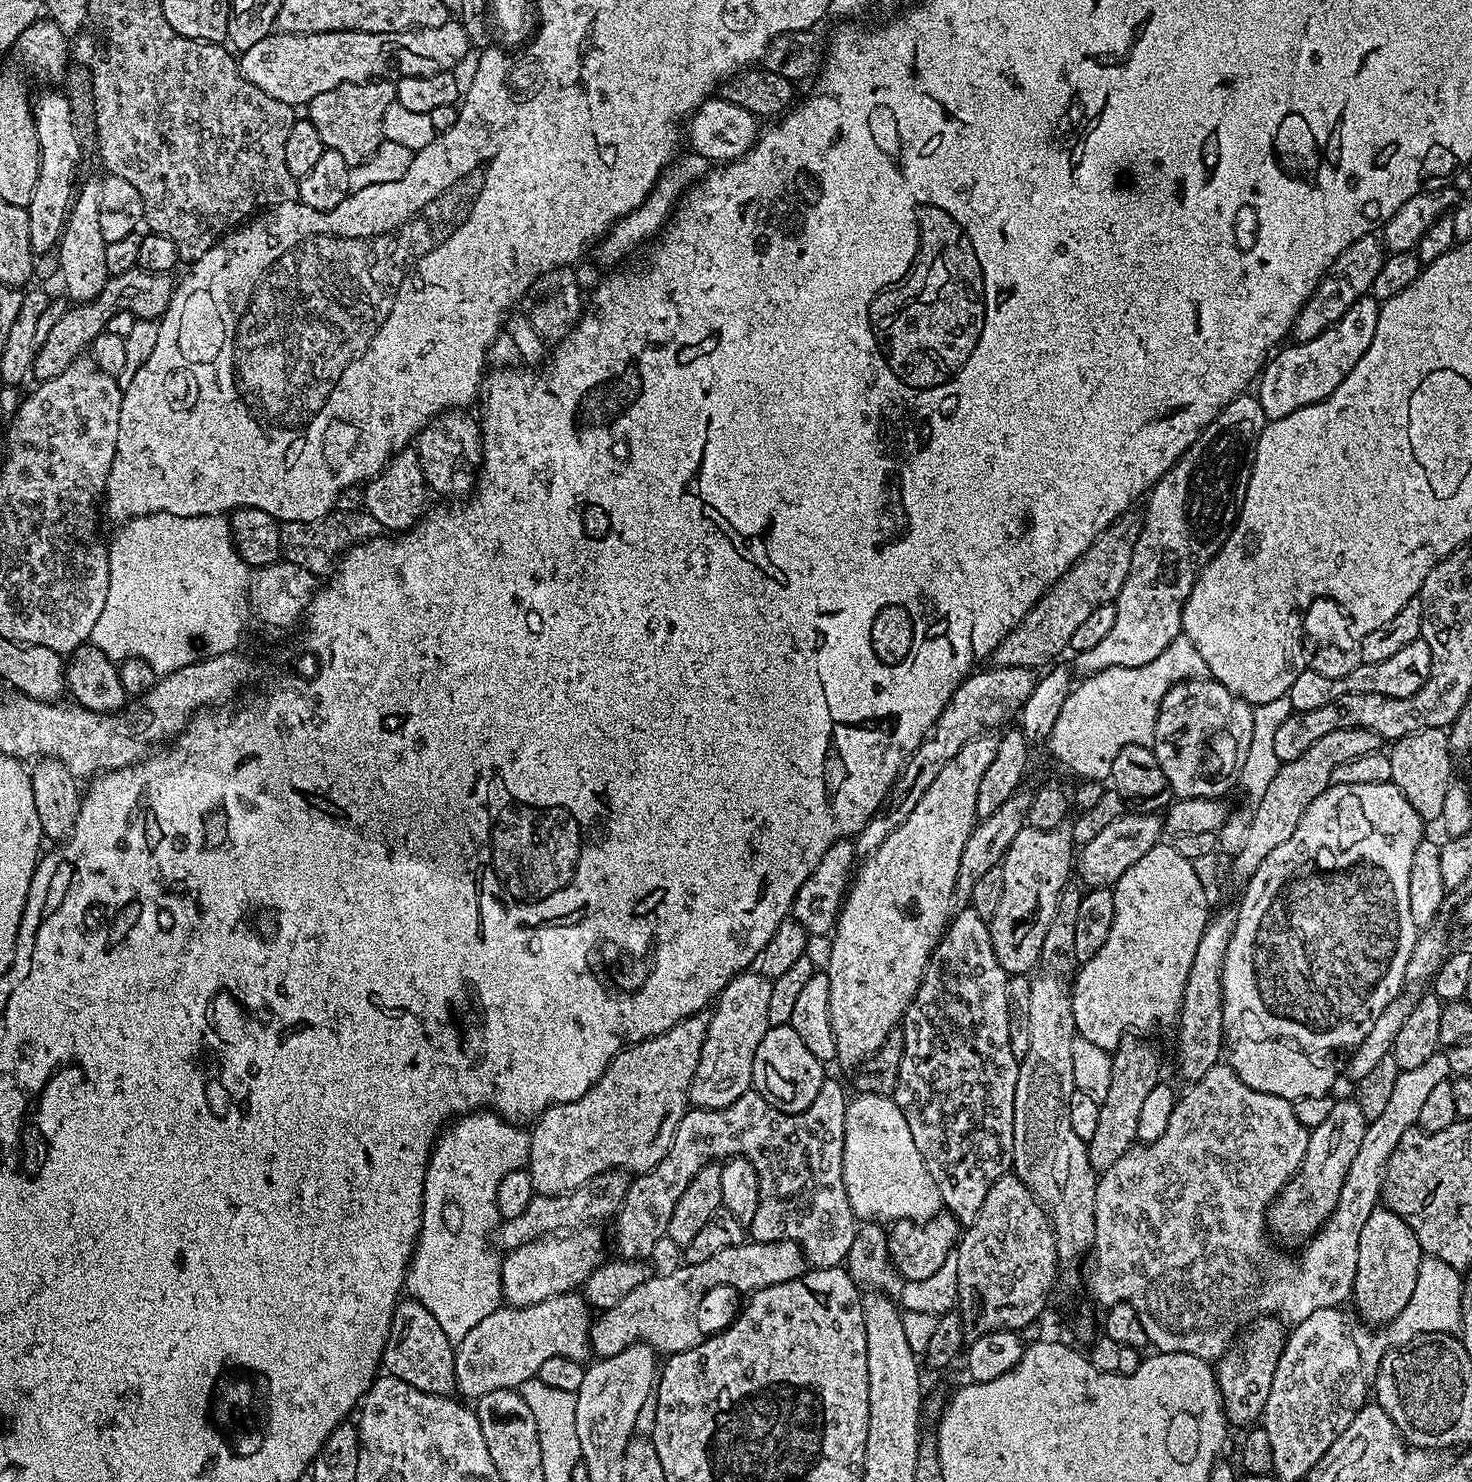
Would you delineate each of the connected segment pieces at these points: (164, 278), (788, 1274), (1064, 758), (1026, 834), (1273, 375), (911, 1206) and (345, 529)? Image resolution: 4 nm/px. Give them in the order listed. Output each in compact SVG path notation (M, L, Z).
M139 266L126 270L126 274L109 276L106 286L102 286L102 294L98 294L90 302L80 302L68 306L64 313L43 333L39 341L36 357L32 360L31 375L37 381L58 378L62 370L66 370L74 361L81 359L83 350L91 345L98 333L105 331L108 320L119 312L133 312L137 320L157 320L164 315L174 291L173 277L167 272L148 272Z
M789 1240L778 1242L745 1242L738 1246L730 1246L730 1250L722 1250L706 1258L706 1262L697 1264L681 1263L680 1268L668 1272L665 1276L649 1275L642 1286L630 1290L622 1302L618 1302L612 1308L603 1309L595 1317L594 1327L590 1333L592 1350L597 1357L613 1356L622 1350L626 1350L629 1344L648 1344L658 1354L671 1354L690 1350L698 1342L698 1331L695 1322L695 1311L702 1301L703 1295L716 1286L730 1286L737 1289L741 1294L751 1294L762 1290L766 1286L778 1286L778 1282L790 1282L794 1278L804 1275L806 1261L804 1251L800 1245Z
M1181 634L1146 666L1114 666L1083 677L1066 702L1062 702L1058 722L1054 722L1054 730L1050 730L1046 748L1052 751L1054 759L1064 764L1092 764L1091 779L1107 781L1118 750L1131 744L1151 745L1160 703L1168 691L1183 680L1202 680L1207 676L1208 667L1202 662L1202 654L1194 650L1190 638Z
M1026 826L1018 830L1014 842L1010 842L1002 861L1002 902L998 902L998 910L994 910L990 921L994 954L998 954L998 962L1009 974L1028 974L1031 973L1032 967L1040 964L1042 942L1046 939L1046 930L1050 930L1050 921L1054 918L1058 898L1064 887L1070 883L1073 872L1074 845L1072 833L1067 827L1042 830Z
M1371 294L1362 296L1354 302L1354 306L1350 306L1350 310L1346 310L1346 314L1342 314L1336 324L1318 334L1318 338L1310 338L1310 342L1301 344L1289 343L1289 348L1281 347L1265 363L1258 377L1260 389L1254 392L1264 411L1265 421L1286 418L1286 414L1294 414L1294 410L1302 410L1302 406L1322 402L1334 394L1334 390L1342 386L1346 374L1358 366L1362 354L1370 350L1374 330L1378 330L1380 306L1381 301L1375 300Z
M859 1093L849 1101L842 1174L857 1221L923 1222L942 1210L938 1186L930 1170L926 1170L906 1116L893 1097Z
M333 510L321 520L315 520L309 524L306 522L281 523L280 551L283 559L288 560L294 566L302 566L302 570L324 574L335 565L342 553L351 548L353 544L358 544L362 540L370 540L373 536L381 535L381 532L378 518L374 518L366 511Z

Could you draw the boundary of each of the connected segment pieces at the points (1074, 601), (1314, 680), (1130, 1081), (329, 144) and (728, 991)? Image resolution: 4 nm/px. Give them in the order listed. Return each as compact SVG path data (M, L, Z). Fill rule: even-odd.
M1129 510L1100 533L1098 539L1075 560L1072 568L1062 574L1062 578L1058 578L1058 582L1024 615L1020 625L1002 638L1000 645L992 651L991 663L997 668L1018 666L1033 670L1051 665L1055 661L1052 659L1068 648L1078 625L1098 606L1115 601L1122 590L1122 582L1126 582L1126 574L1130 574L1130 558L1143 525L1141 513Z
M1424 640L1410 642L1410 646L1398 650L1398 654L1393 654L1391 658L1386 658L1382 662L1361 663L1346 678L1325 678L1323 674L1314 674L1306 670L1294 678L1294 686L1290 686L1288 698L1293 712L1305 712L1306 710L1318 710L1326 706L1326 702L1334 702L1334 698L1342 698L1342 694L1351 692L1361 692L1362 694L1382 694L1390 698L1410 698L1410 694L1418 694L1430 678L1430 666L1432 665L1432 655L1430 646Z
M1129 1034L1121 1040L1116 1051L1111 1053L1112 1057L1112 1077L1110 1078L1110 1090L1106 1093L1106 1098L1100 1103L1098 1110L1098 1125L1094 1130L1093 1137L1086 1143L1088 1145L1088 1157L1091 1166L1097 1172L1109 1169L1114 1162L1122 1158L1137 1143L1138 1117L1142 1111L1144 1100L1149 1096L1150 1090L1154 1090L1156 1084L1161 1083L1160 1076L1160 1052L1154 1045L1140 1034Z
M391 79L361 80L359 84L339 84L308 103L306 119L318 130L325 148L338 150L349 166L368 160L378 150L383 137L383 115L396 99L396 86Z
M749 970L741 972L720 991L718 999L715 1001L714 1009L708 1018L708 1029L706 1030L706 1042L702 1046L702 1054L698 1062L698 1070L694 1070L694 1078L690 1082L688 1091L689 1105L698 1108L725 1108L730 1106L742 1094L746 1094L753 1087L752 1071L754 1070L754 1058L758 1051L759 1043L769 1030L766 1009L770 1002L770 990L772 981L760 975L759 971Z

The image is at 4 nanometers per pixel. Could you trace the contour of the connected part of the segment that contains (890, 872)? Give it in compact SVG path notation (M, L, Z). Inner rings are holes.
M992 734L982 735L977 740L968 740L966 746L962 746L962 750L958 750L958 754L954 754L954 758L950 758L950 762L946 762L946 766L942 766L938 778L934 778L934 782L930 782L930 790L926 790L926 794L922 794L922 798L918 798L918 806L914 806L914 810L910 810L910 818L906 818L906 822L899 824L894 830L894 834L890 834L890 838L886 838L882 842L882 846L878 846L874 851L867 853L865 860L868 861L864 865L862 865L863 863L859 865L858 871L847 889L844 905L840 908L840 915L836 917L836 927L834 935L831 937L831 940L833 939L832 949L828 952L828 965L826 965L828 981L830 982L830 1026L834 1030L835 1063L837 1065L841 1064L842 1067L852 1070L863 1064L864 1061L874 1055L878 1046L882 1046L882 1042L886 1042L890 1030L898 1027L904 1019L904 1012L910 1006L910 1002L922 982L924 971L928 969L928 961L932 959L932 952L940 945L940 940L944 936L944 931L948 929L950 917L954 912L958 868L962 862L962 846L966 846L966 838L970 838L970 834L975 830L978 823L976 814L978 786L982 783L982 774L986 774L990 762L994 762L996 742L997 737Z

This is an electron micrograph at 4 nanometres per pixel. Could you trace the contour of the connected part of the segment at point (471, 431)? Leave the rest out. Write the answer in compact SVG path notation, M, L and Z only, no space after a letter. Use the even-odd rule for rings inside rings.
M449 410L433 419L427 428L420 429L414 451L420 459L424 480L429 489L440 496L464 496L478 484L478 469L484 459L484 442L475 415Z

